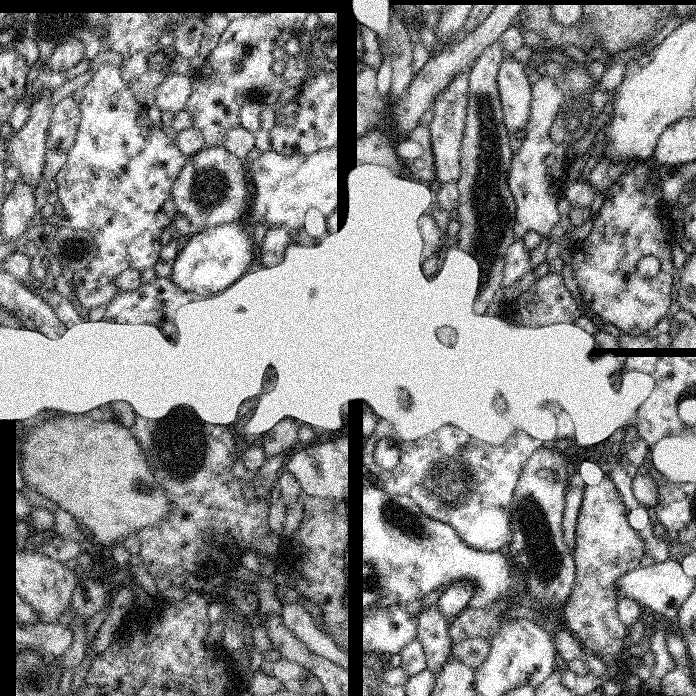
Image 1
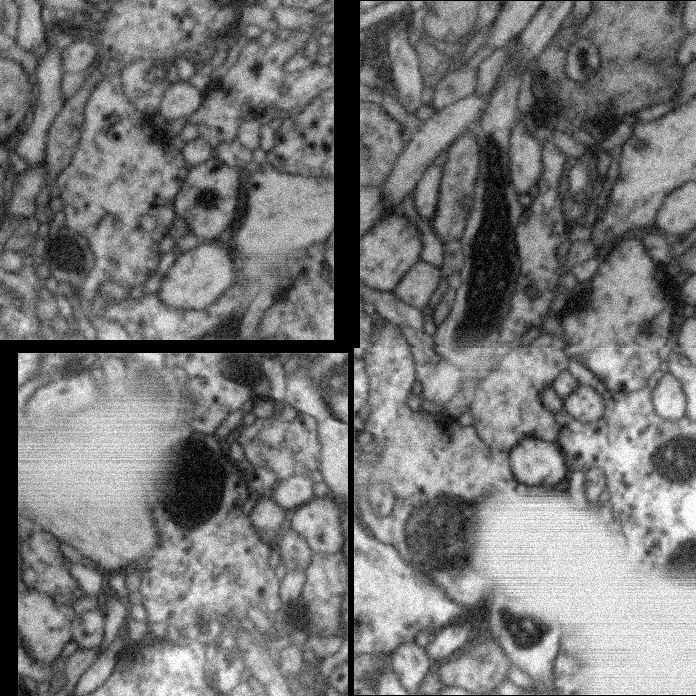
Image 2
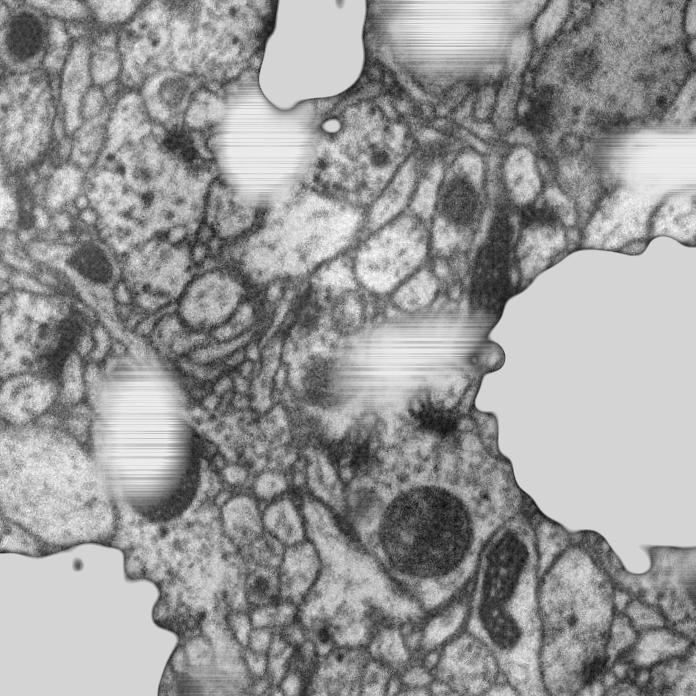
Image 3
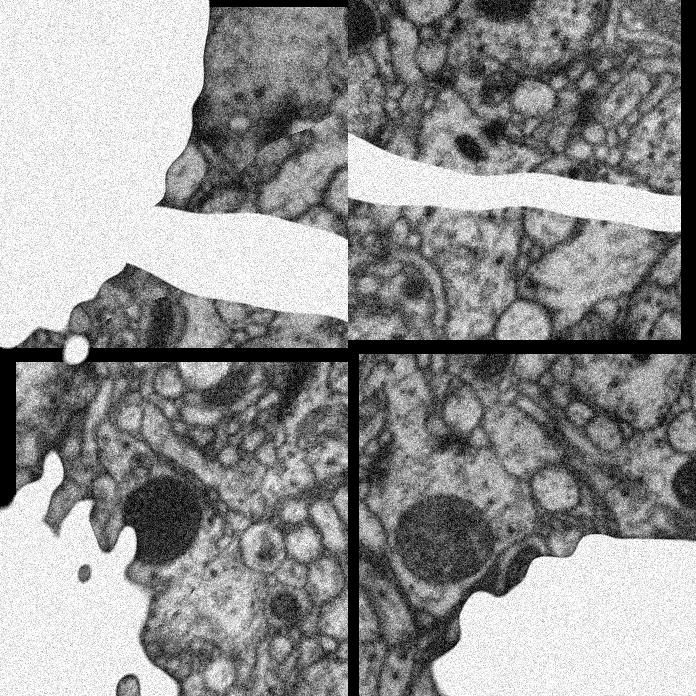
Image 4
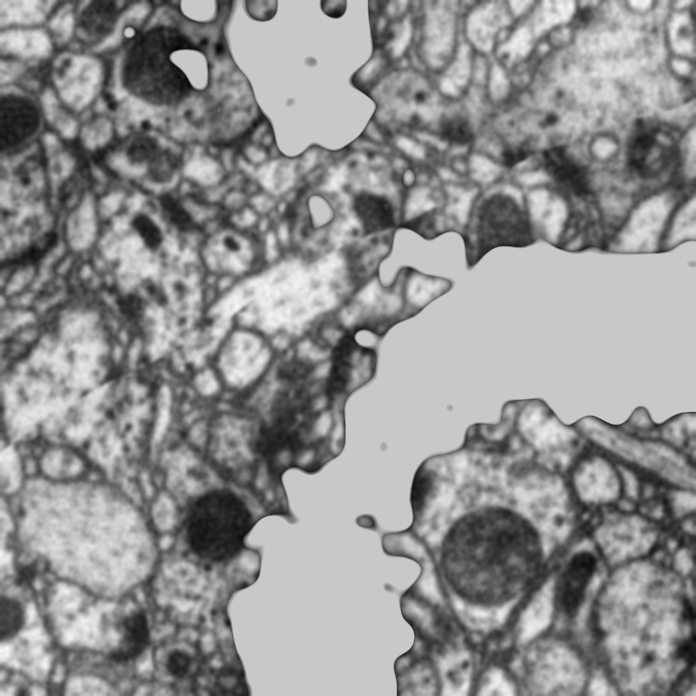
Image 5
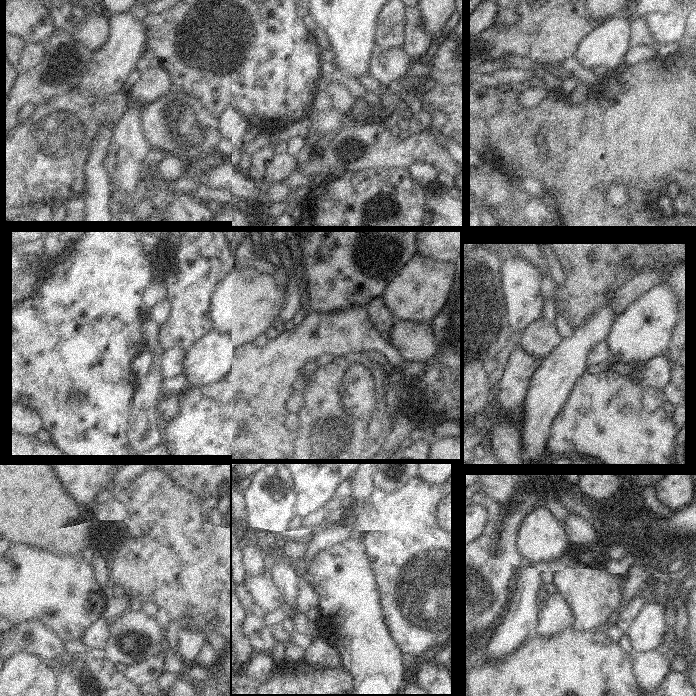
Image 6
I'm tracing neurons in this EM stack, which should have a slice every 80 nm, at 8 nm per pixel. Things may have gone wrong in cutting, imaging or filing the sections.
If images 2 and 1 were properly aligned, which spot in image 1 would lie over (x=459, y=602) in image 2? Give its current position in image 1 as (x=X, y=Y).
(x=471, y=551)

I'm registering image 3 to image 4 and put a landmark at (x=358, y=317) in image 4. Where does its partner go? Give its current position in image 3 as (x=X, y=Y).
(x=42, y=283)

